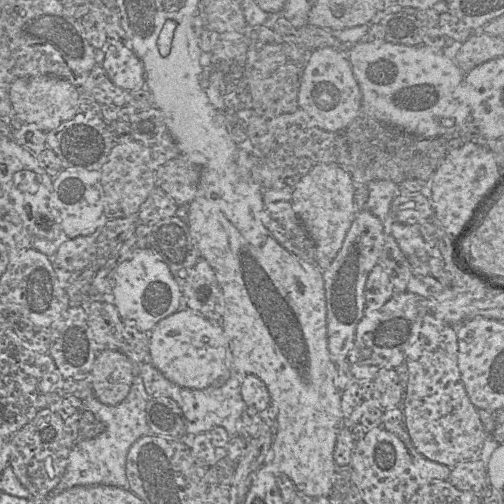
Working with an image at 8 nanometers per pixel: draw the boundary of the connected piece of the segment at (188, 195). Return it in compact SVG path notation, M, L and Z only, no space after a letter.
M180 151L180 156L164 163L156 173L156 188L162 189L179 207L188 207L199 189L200 167Z

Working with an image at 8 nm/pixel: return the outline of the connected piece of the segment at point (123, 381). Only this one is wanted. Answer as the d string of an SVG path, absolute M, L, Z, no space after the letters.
M103 349L97 354L90 374L96 398L106 405L117 405L128 395L133 382L133 365L121 351Z

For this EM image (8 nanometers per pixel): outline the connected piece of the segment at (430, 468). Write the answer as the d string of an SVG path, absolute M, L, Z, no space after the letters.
M405 426L400 432L400 440L405 444L411 455L413 465L416 468L416 481L420 487L432 482L448 480L451 468L422 456L413 446Z

